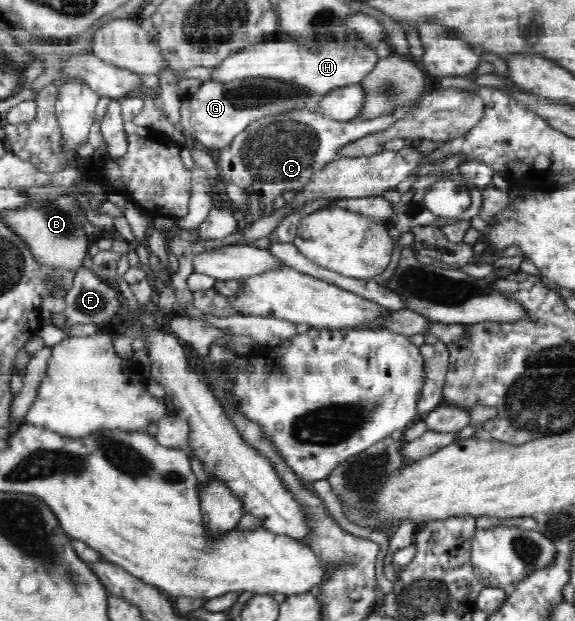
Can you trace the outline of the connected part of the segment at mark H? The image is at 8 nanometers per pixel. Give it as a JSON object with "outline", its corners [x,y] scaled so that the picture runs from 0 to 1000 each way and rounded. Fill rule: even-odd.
{"outline":[[[482,56],[478,61],[459,64],[391,92],[388,100],[370,108],[367,130],[377,132],[377,135],[397,135],[398,130],[450,126],[506,135],[537,148],[541,155],[562,156],[583,143],[631,132],[631,127],[649,116],[650,106],[659,98],[661,93],[656,90],[652,77],[647,72],[640,74],[631,66],[617,71],[583,66],[572,72],[562,72],[562,76],[525,76],[513,64],[506,66],[499,56]]]}

